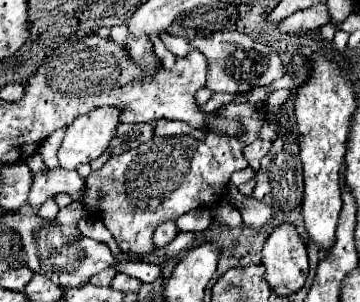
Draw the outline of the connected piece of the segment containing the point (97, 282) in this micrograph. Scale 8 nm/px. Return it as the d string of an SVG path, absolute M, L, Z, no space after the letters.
M111 267L94 275L92 278L90 278L88 283L95 286L108 286L115 274L116 269Z

